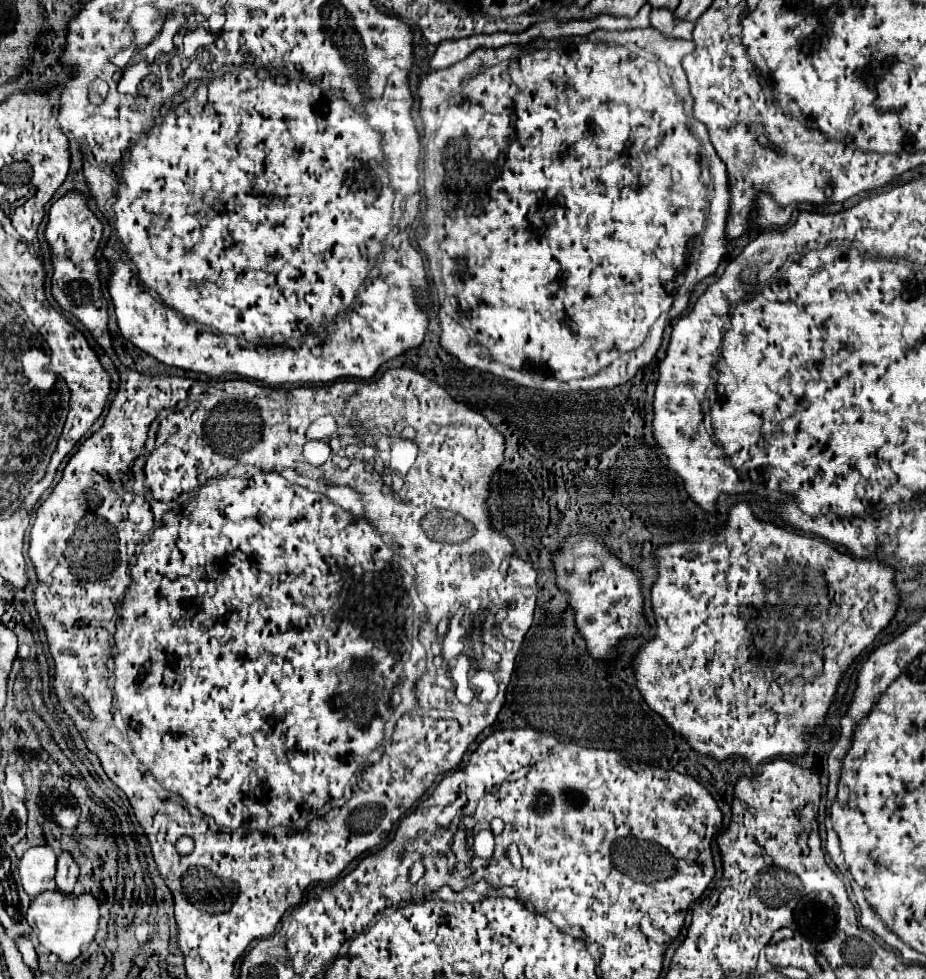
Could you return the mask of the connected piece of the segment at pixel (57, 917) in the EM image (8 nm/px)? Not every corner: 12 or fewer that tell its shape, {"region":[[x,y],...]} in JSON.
{"region":[[46,891],[25,919],[40,945],[74,961],[94,941],[94,893]]}

